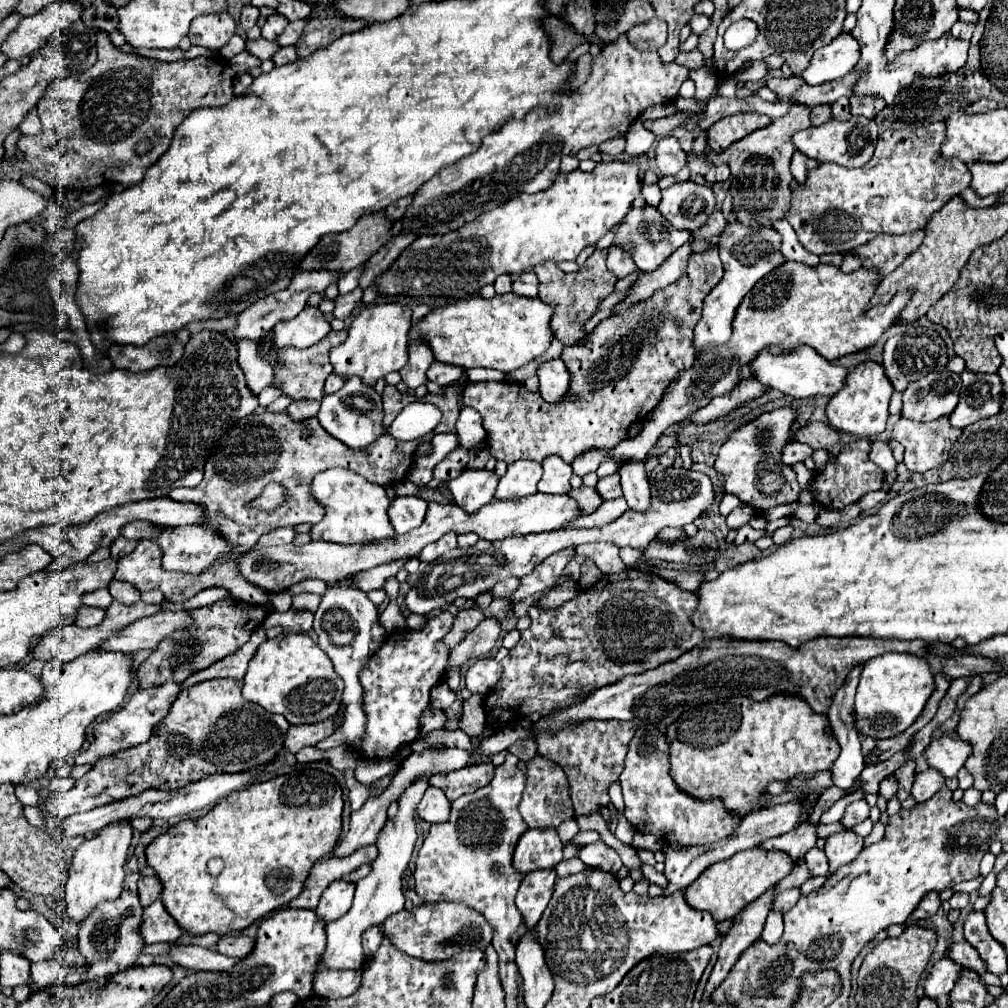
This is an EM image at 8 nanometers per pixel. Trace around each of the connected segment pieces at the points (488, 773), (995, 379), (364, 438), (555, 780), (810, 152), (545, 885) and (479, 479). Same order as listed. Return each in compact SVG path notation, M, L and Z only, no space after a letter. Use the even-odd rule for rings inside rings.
M480 763L480 765L468 765L464 769L452 771L452 773L436 773L430 779L430 785L440 787L450 801L456 801L464 793L474 793L476 789L486 787L494 777L492 763Z
M962 373L962 389L960 401L950 415L950 425L956 429L964 429L978 419L996 415L1002 405L1002 383L1000 377L988 373Z
M352 377L344 383L344 387L332 395L326 395L322 399L322 407L318 411L318 421L320 425L338 441L342 441L344 445L348 445L350 449L366 449L370 443L374 443L382 433L384 433L384 425L382 425L382 401L380 395L366 387L358 377ZM364 397L364 401L368 403L368 409L364 413L360 413L354 407L354 401Z
M536 755L526 763L526 787L524 787L524 797L520 801L520 815L528 823L528 827L558 827L566 819L566 809L570 809L570 797L568 797L568 787L566 773L562 767L556 763Z
M852 117L848 121L830 119L828 123L824 123L820 127L808 127L804 131L798 131L792 137L794 147L798 151L802 151L804 155L808 155L808 157L812 157L820 163L830 161L830 163L838 163L838 165L844 165L844 167L866 165L872 159L876 141L878 141L878 125L870 119L864 119L864 117Z
M538 869L536 873L524 875L524 881L516 895L516 907L522 913L522 923L528 931L536 927L546 909L552 891L554 891L556 871L554 869Z
M466 469L462 475L452 479L450 491L454 495L454 501L460 509L464 509L468 515L474 515L494 499L494 491L498 485L498 475L494 471L486 469Z

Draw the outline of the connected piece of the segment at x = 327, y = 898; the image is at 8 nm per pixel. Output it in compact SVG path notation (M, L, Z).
M332 881L320 897L320 903L316 907L316 915L324 923L336 921L350 909L352 897L354 897L354 883Z

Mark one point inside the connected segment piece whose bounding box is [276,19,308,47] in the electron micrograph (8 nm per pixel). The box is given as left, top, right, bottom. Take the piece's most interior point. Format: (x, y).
(292, 33)

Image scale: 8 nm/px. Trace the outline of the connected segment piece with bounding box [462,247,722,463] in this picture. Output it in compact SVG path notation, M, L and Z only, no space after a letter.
M712 247L706 253L692 253L684 275L670 283L666 289L656 291L652 297L634 303L626 311L600 321L590 337L582 345L570 345L562 351L562 361L572 377L572 387L568 397L558 405L546 403L539 393L528 391L522 383L500 381L500 383L468 383L464 387L464 405L474 407L482 415L482 427L486 431L486 447L490 455L498 461L514 463L518 459L530 459L542 463L550 455L562 457L572 463L578 455L590 449L612 451L620 441L628 437L628 427L632 423L644 421L646 415L658 405L664 389L670 385L672 377L680 371L690 369L696 359L696 347L692 345L694 327L702 317L704 297L720 283L722 263L718 249Z

